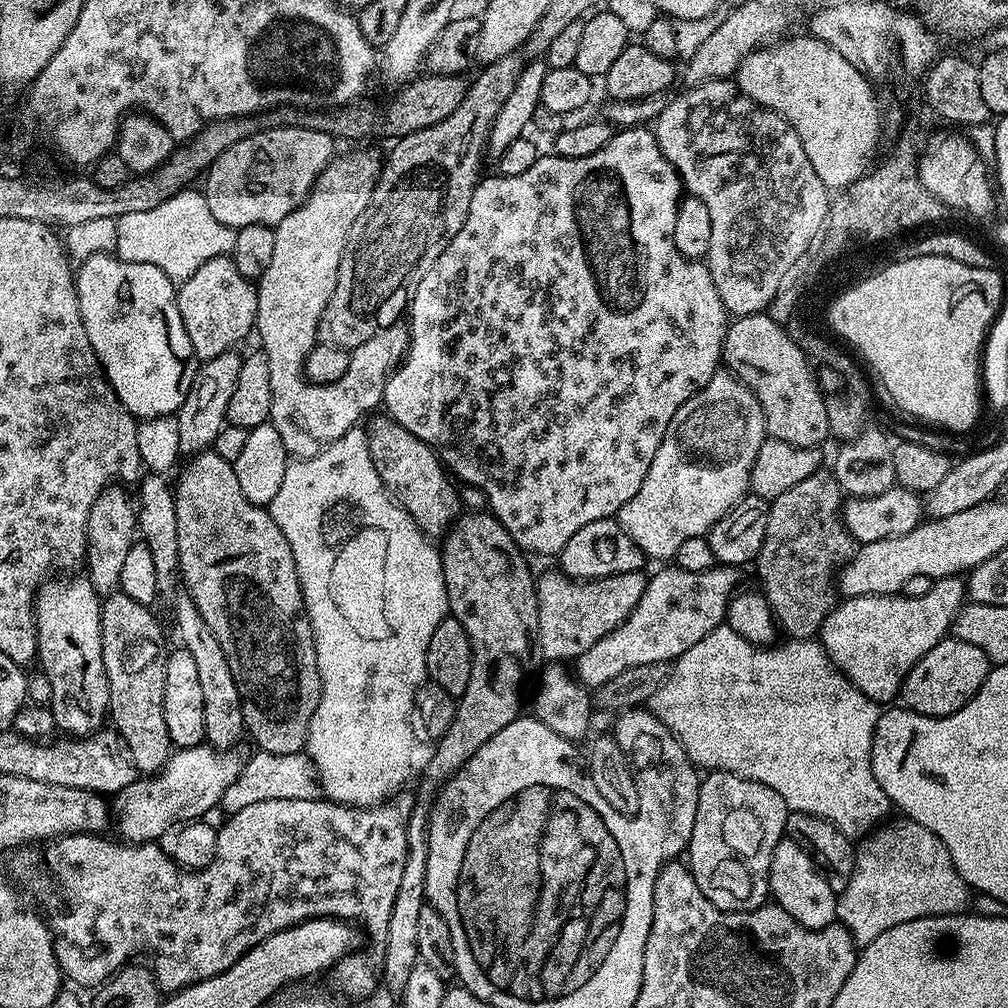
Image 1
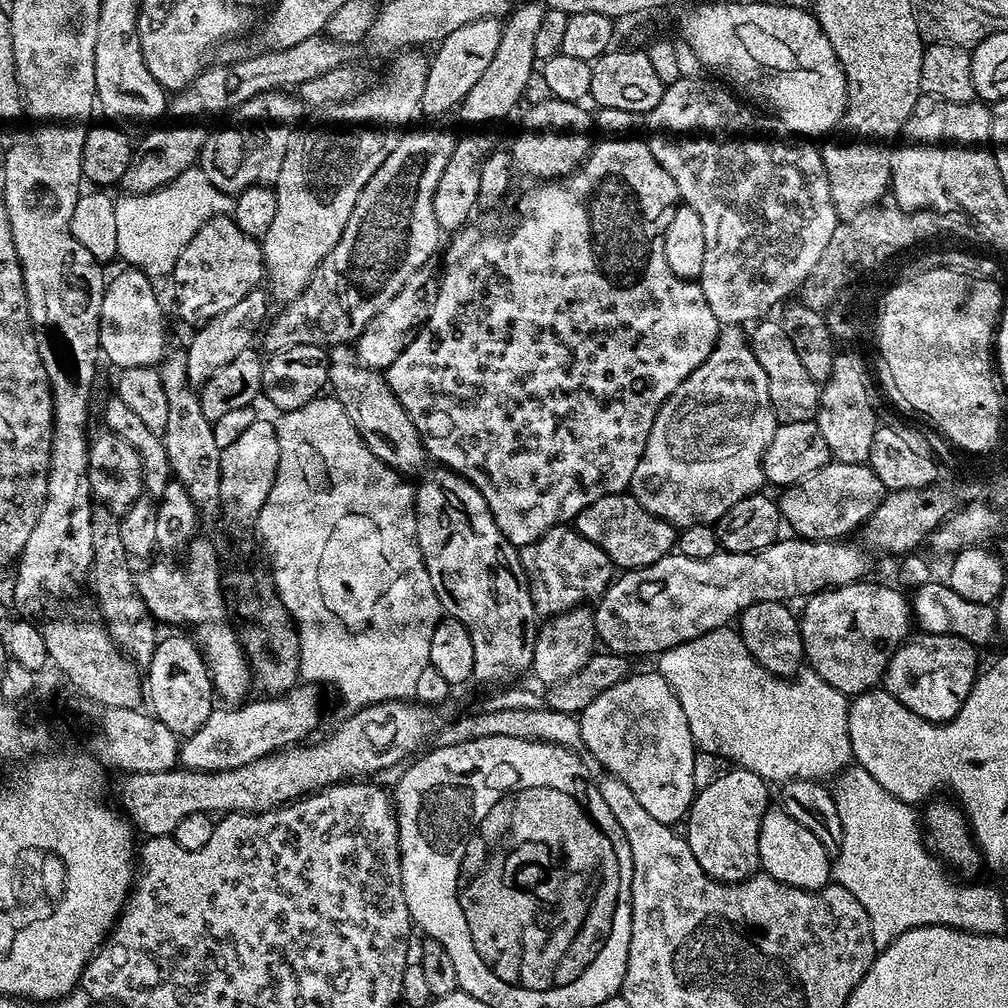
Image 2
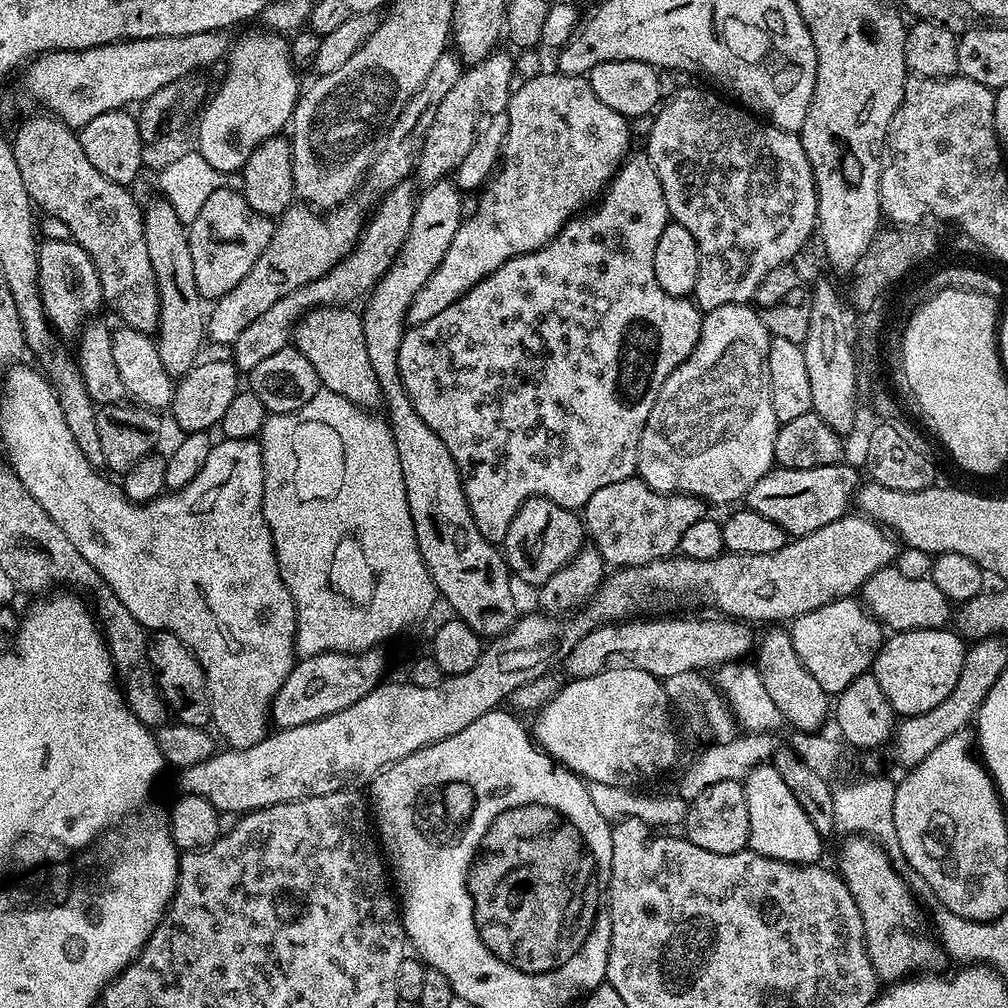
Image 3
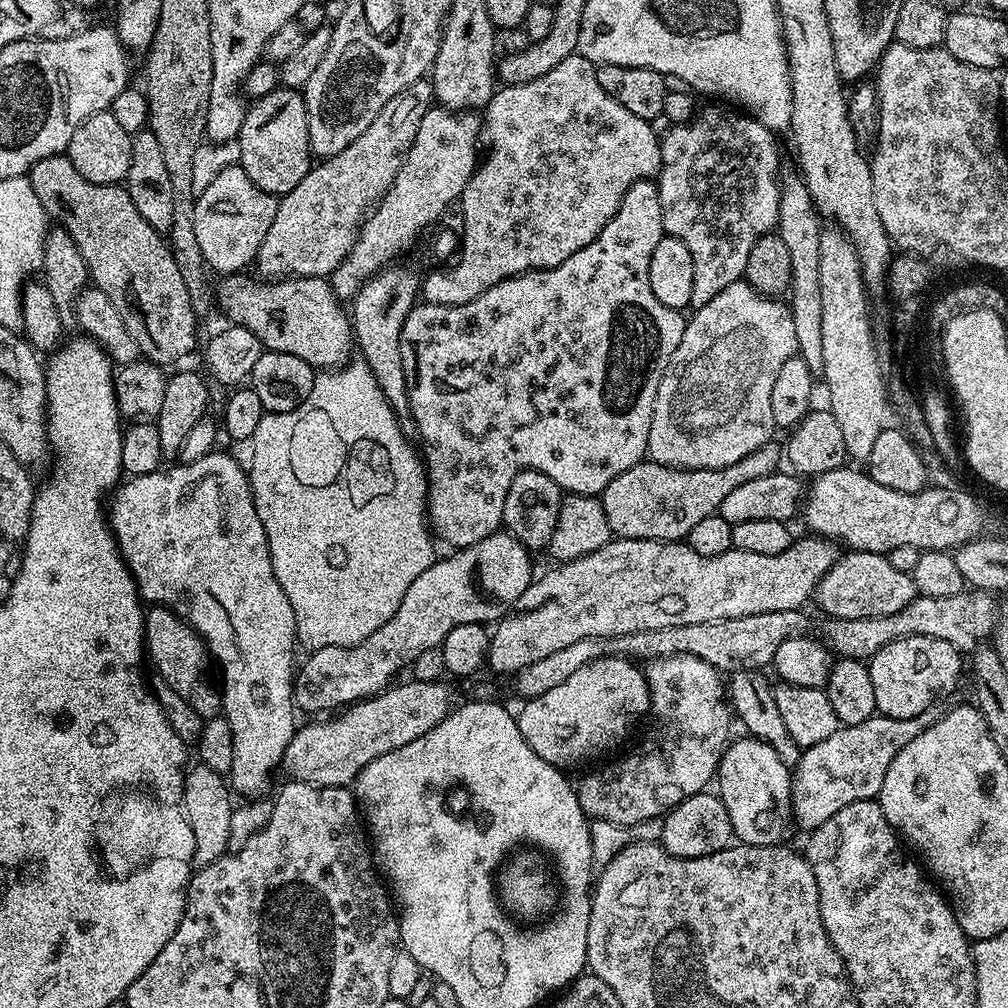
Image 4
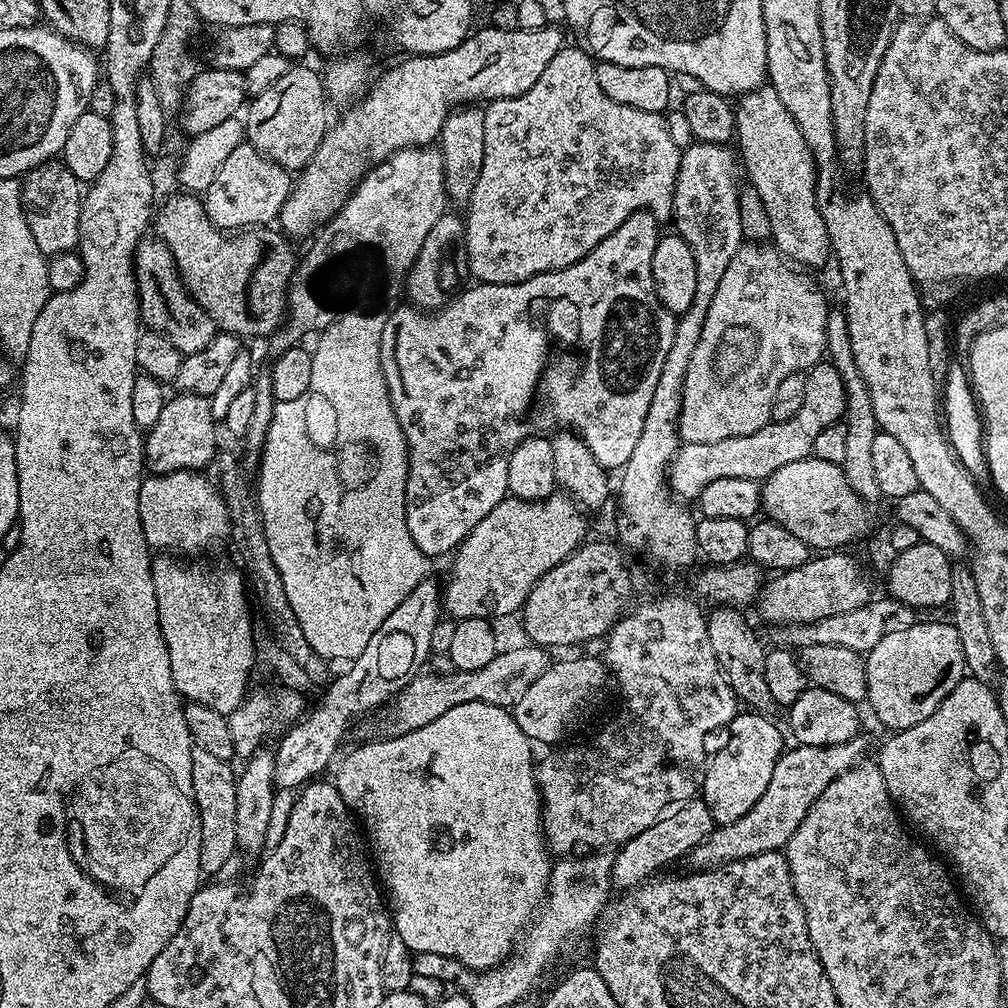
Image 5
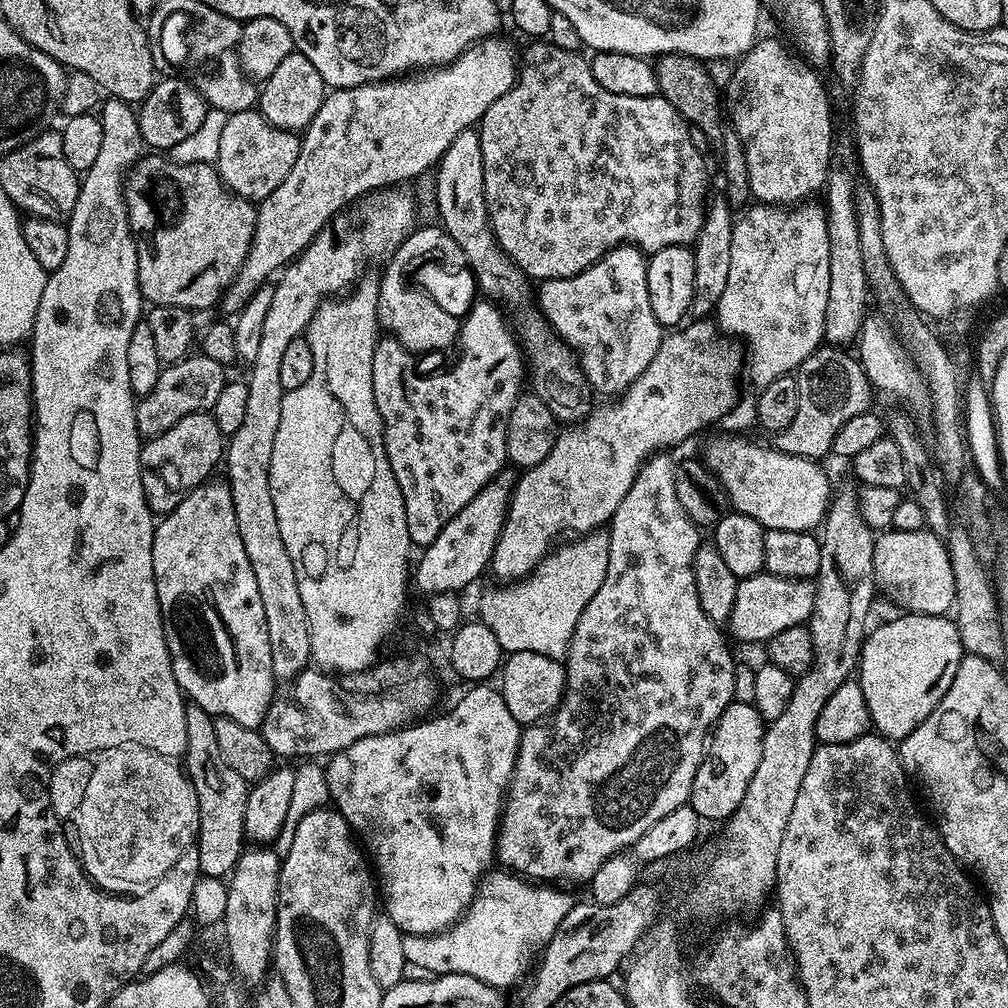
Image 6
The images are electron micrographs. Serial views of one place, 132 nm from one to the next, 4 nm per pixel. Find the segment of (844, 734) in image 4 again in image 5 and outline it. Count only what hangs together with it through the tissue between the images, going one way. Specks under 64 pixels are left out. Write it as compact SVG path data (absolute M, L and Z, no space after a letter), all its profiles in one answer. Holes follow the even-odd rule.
M857 734L850 742L842 742L838 746L796 744L789 752L787 749L778 758L774 774L770 774L770 786L766 786L762 798L758 798L758 802L754 802L754 806L750 806L750 810L746 810L738 822L713 827L712 833L688 853L687 863L692 863L693 869L703 870L738 862L742 858L754 858L754 854L781 851L787 846L802 818L806 818L818 794L822 794L822 790L826 790L834 778L861 763L865 759L864 751L867 748L863 735Z

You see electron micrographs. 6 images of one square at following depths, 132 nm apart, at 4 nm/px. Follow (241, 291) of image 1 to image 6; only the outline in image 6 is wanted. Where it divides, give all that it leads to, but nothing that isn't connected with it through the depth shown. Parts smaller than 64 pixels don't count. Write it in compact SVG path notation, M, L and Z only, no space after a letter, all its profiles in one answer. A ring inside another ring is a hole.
M258 110L234 112L220 128L220 137L216 140L216 160L214 167L220 173L220 181L229 192L241 200L259 202L265 200L294 170L300 154L301 137L287 132L270 123Z

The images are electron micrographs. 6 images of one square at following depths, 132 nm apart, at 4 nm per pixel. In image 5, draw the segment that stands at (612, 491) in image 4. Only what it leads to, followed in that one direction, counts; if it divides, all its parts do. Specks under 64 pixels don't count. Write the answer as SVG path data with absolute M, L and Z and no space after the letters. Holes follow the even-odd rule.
M821 362L806 373L806 395L794 418L786 422L770 422L754 434L742 434L742 438L724 438L722 442L681 443L676 457L668 467L668 486L681 501L699 501L702 490L718 478L750 478L765 481L774 470L790 466L790 462L806 460L812 455L814 442L826 426L843 421L846 410L846 388L842 374L830 362Z

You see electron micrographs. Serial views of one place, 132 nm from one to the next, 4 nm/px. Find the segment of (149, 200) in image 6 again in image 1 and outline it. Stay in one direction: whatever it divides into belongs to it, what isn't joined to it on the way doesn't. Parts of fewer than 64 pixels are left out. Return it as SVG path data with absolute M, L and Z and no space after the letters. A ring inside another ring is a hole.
M387 414L373 415L367 421L366 431L374 470L378 470L378 478L382 478L384 489L388 491L388 495L406 510L406 514L410 514L410 518L414 518L414 522L424 531L425 536L429 538L443 537L457 517L461 515L462 496L454 483L453 477L446 471L436 451L426 442L414 438L414 434L410 434L410 430L406 430L400 424L397 424Z

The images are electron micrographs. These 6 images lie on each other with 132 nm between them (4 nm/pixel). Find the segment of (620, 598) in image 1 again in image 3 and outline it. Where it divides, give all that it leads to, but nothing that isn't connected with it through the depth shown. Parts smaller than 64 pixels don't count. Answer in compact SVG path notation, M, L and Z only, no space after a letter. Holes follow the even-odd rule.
M531 496L522 502L518 514L514 514L514 522L510 522L510 530L506 530L502 551L509 573L517 581L525 580L539 586L558 574L558 570L570 563L585 544L583 519L573 509L558 506L558 502L545 496Z

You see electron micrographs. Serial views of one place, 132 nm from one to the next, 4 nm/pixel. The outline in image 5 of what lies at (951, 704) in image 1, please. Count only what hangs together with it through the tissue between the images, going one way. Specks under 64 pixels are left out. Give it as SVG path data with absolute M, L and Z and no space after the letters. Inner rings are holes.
M932 620L929 624L918 622L910 626L910 630L897 630L874 646L874 650L866 653L866 682L868 683L867 703L872 703L872 712L888 727L888 730L913 728L918 722L926 722L934 710L958 686L960 680L965 679L964 655L962 642L958 638L958 630L950 622L939 624Z

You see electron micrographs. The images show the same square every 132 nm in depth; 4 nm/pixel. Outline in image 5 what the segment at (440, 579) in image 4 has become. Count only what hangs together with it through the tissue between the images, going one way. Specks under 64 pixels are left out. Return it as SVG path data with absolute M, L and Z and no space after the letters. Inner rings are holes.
M553 494L545 500L520 500L514 495L505 496L474 530L460 543L451 557L452 569L448 572L448 585L442 588L442 608L451 619L459 622L466 618L482 618L495 621L496 616L508 616L511 612L519 613L528 601L530 590L558 562L562 562L571 552L585 543L589 535L588 524L584 521L585 513L575 500L567 494Z

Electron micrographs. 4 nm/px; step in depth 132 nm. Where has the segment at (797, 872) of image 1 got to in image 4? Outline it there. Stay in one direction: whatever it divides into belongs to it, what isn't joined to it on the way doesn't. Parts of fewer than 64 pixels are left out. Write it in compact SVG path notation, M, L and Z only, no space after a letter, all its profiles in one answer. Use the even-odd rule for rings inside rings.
M745 735L743 739L744 740L733 739L731 743L729 743L727 747L725 747L724 754L720 758L720 767L718 769L718 784L720 780L720 788L718 787L718 795L720 797L721 802L724 803L724 805L726 806L726 814L730 814L730 826L732 827L732 835L733 837L735 837L737 841L739 841L739 843L742 843L742 844L753 844L754 846L770 846L771 844L783 845L785 843L784 835L786 835L788 832L788 824L790 828L790 821L793 819L793 815L792 815L792 772L790 771L789 765L784 764L782 762L782 758L778 758L778 754L774 754L774 746L770 746L766 742L762 742L761 740L756 739L756 737L750 736L750 735Z

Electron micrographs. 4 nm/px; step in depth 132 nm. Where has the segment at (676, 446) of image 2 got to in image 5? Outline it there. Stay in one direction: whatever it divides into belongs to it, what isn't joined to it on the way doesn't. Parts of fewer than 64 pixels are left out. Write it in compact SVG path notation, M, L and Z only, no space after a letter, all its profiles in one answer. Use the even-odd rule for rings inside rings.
M741 243L734 258L730 258L730 266L726 266L726 274L722 274L722 282L718 282L718 290L714 290L714 302L710 302L710 310L702 326L702 338L698 338L698 346L694 346L694 354L690 357L690 366L686 366L686 378L682 386L682 410L680 411L680 439L683 443L722 442L724 438L742 438L742 434L754 434L754 430L762 430L762 426L766 426L772 420L774 393L778 391L782 378L786 378L786 374L795 372L807 373L808 369L821 363L826 352L826 318L830 305L824 301L819 286L808 276L811 275L797 270L776 251L775 247L767 243Z

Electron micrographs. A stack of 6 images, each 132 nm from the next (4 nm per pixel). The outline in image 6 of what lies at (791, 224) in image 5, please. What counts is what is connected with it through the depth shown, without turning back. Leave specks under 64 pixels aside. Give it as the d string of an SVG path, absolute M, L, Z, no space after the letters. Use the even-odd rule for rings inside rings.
M757 39L749 52L739 57L726 89L726 112L732 115L731 128L742 138L746 170L750 170L750 190L759 203L769 206L799 206L815 197L812 195L816 191L817 195L828 182L834 143L832 104L823 82L816 77L819 75L797 60L792 60L778 41Z

